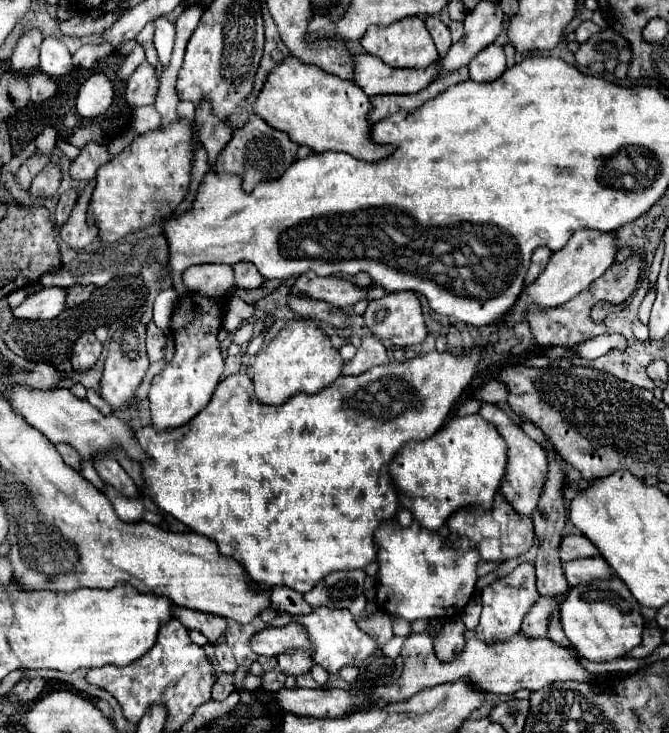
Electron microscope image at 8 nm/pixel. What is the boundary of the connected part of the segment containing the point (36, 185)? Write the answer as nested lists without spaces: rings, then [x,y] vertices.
[[[47,165],[41,173],[37,173],[37,177],[33,179],[31,187],[29,187],[29,195],[31,197],[53,197],[55,191],[59,189],[61,183],[61,171],[55,165]]]

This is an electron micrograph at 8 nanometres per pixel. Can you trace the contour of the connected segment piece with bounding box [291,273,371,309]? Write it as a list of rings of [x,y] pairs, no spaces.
[[[315,273],[301,275],[291,293],[295,295],[307,295],[311,299],[321,299],[325,303],[331,303],[339,309],[353,307],[357,301],[367,299],[371,287],[357,287],[351,281],[339,279],[339,277],[319,277]]]

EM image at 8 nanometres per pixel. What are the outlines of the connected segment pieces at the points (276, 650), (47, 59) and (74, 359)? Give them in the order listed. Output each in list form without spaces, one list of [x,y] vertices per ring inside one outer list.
[[[291,621],[287,627],[263,629],[251,637],[251,649],[257,655],[279,655],[287,649],[305,649],[307,651],[307,637],[303,637],[303,629]]]
[[[55,37],[43,39],[39,69],[41,69],[41,73],[45,73],[51,79],[65,77],[73,69],[73,59],[71,59],[69,49]]]
[[[83,333],[75,347],[73,347],[73,353],[71,353],[71,363],[73,363],[73,369],[75,371],[89,371],[95,361],[99,359],[101,355],[101,349],[103,345],[97,341],[97,337],[93,333]]]

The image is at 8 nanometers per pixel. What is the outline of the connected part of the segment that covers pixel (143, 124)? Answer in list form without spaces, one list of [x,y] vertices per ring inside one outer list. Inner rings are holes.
[[[153,105],[139,107],[135,111],[135,131],[137,131],[137,135],[153,131],[155,125],[159,125],[159,113],[157,113],[157,109]]]

